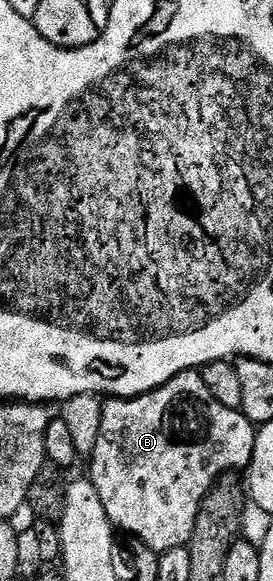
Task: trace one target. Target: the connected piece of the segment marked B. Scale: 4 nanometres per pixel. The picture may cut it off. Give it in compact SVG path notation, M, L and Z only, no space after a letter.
M198 370L182 371L177 377L173 377L164 385L156 387L153 391L146 391L144 395L134 397L111 397L103 404L101 413L101 433L97 433L97 445L90 456L91 472L89 478L91 484L97 489L97 497L101 497L101 505L105 505L105 513L109 517L112 527L128 536L145 541L149 549L157 552L165 552L169 549L186 547L191 542L191 534L197 521L197 513L205 501L205 497L210 493L212 487L228 473L239 473L239 470L250 468L251 458L255 452L255 437L257 434L256 424L250 423L243 415L242 410L234 411L225 409L209 389L205 389L205 381Z

